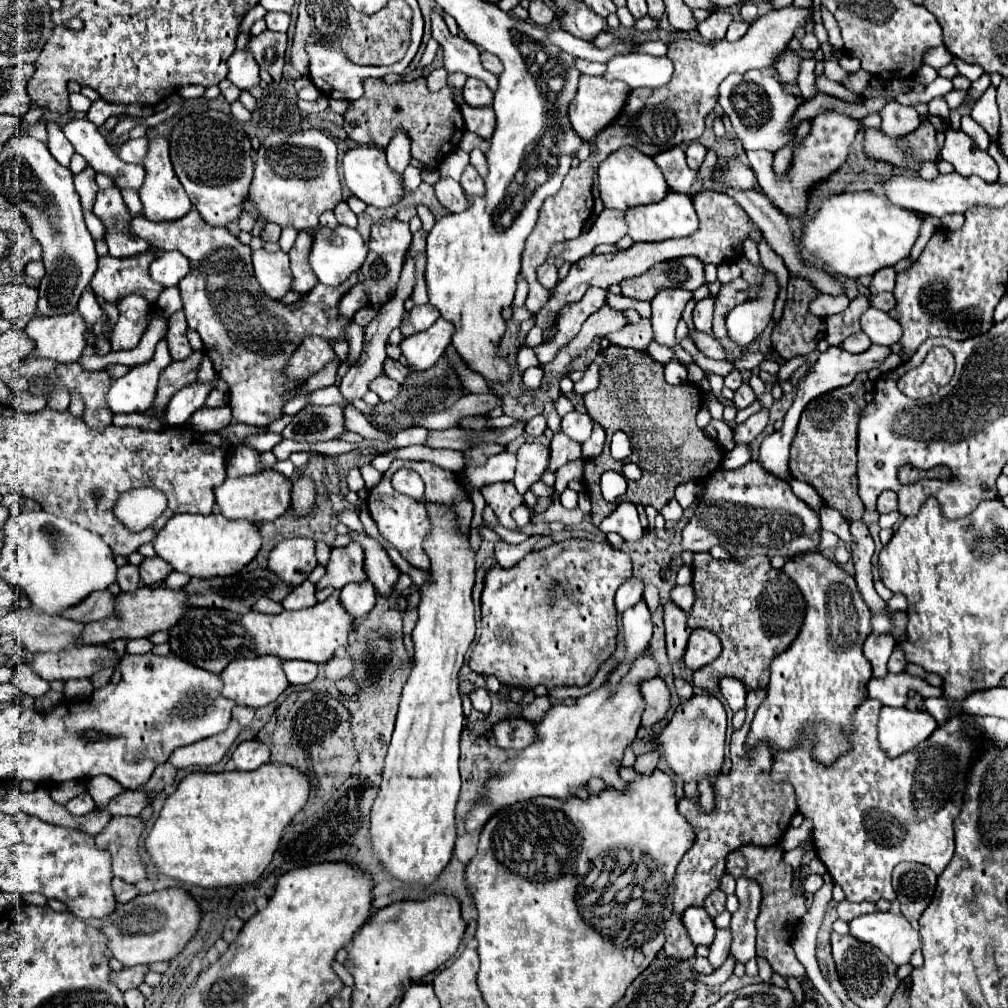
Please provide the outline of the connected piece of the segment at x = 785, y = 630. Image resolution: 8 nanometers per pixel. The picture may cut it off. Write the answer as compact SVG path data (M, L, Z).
M696 553L692 571L696 601L688 625L692 629L710 629L722 639L720 657L694 673L694 685L716 691L722 677L736 677L748 691L764 687L772 659L786 651L800 633L804 621L804 597L800 597L800 589L796 589L796 583L784 571L772 569L768 557L736 563L734 559L718 561L710 553Z

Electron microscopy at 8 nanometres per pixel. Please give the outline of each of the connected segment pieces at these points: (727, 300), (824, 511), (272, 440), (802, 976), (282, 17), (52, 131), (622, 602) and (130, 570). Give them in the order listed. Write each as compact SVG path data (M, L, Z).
M740 277L736 281L730 281L722 285L720 293L716 295L714 305L714 337L722 339L722 333L726 333L726 315L742 301L750 299L750 285Z
M824 505L820 509L820 523L822 523L822 529L836 533L848 547L852 547L852 533L848 529L848 521L836 509Z
M256 433L256 435L248 435L242 441L242 445L258 449L260 453L264 453L264 451L272 451L272 447L280 441L282 441L282 437L278 433Z
M744 845L736 851L732 851L728 855L726 861L726 873L730 873L734 879L738 877L750 877L754 881L758 881L758 885L762 885L762 903L760 903L760 915L756 919L756 929L758 929L758 937L756 937L756 949L758 955L764 957L772 971L782 975L784 979L794 977L798 979L802 985L808 981L806 969L804 965L796 959L794 949L790 945L790 937L794 933L794 929L798 927L800 919L804 917L804 913L808 911L804 905L804 893L794 891L794 879L792 879L792 867L788 863L784 863L784 849L780 845L774 847L758 847L758 845Z
M266 13L264 19L270 31L288 31L288 25L290 25L288 13Z
M54 123L48 125L48 137L50 137L50 141L48 141L48 149L50 149L52 157L54 157L60 165L68 167L70 157L74 155L74 147L72 147L72 143L64 137L62 129L60 129L58 125L54 125Z
M630 577L624 585L620 585L620 589L616 591L618 613L624 613L628 607L636 605L636 601L642 599L642 591L644 591L644 583L638 577Z
M126 563L124 567L118 569L118 585L122 591L136 591L140 587L140 575L138 575L138 567Z

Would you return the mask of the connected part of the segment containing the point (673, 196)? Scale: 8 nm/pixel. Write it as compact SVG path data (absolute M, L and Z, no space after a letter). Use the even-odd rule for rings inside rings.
M668 193L656 205L628 209L628 235L634 241L664 241L688 237L698 227L692 199L682 193Z

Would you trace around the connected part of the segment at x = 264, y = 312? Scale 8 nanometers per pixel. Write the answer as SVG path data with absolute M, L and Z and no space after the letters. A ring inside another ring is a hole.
M192 209L184 217L166 223L154 223L146 217L132 219L132 233L140 235L160 251L180 251L190 259L190 273L182 279L182 303L188 327L194 329L204 343L204 351L210 357L218 377L230 385L230 409L232 423L270 425L282 417L286 393L300 389L300 385L284 385L280 381L280 369L288 363L288 357L296 351L296 345L304 337L318 335L334 345L346 339L346 327L352 321L340 317L336 305L340 297L358 283L352 275L338 287L318 283L298 303L284 305L282 301L264 297L254 273L252 273L252 249L242 245L224 227L208 225L200 221L200 215Z

